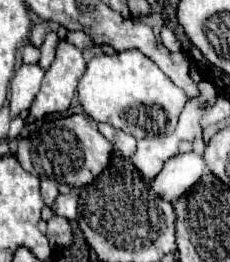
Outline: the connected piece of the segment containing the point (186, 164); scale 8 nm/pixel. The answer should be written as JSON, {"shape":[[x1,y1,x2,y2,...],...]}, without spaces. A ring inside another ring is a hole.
{"shape":[[193,151,185,155,175,155,163,165,161,173,153,179,151,189,157,197,165,201,175,201,189,187,193,187,205,171,207,171,207,165,201,155]]}

